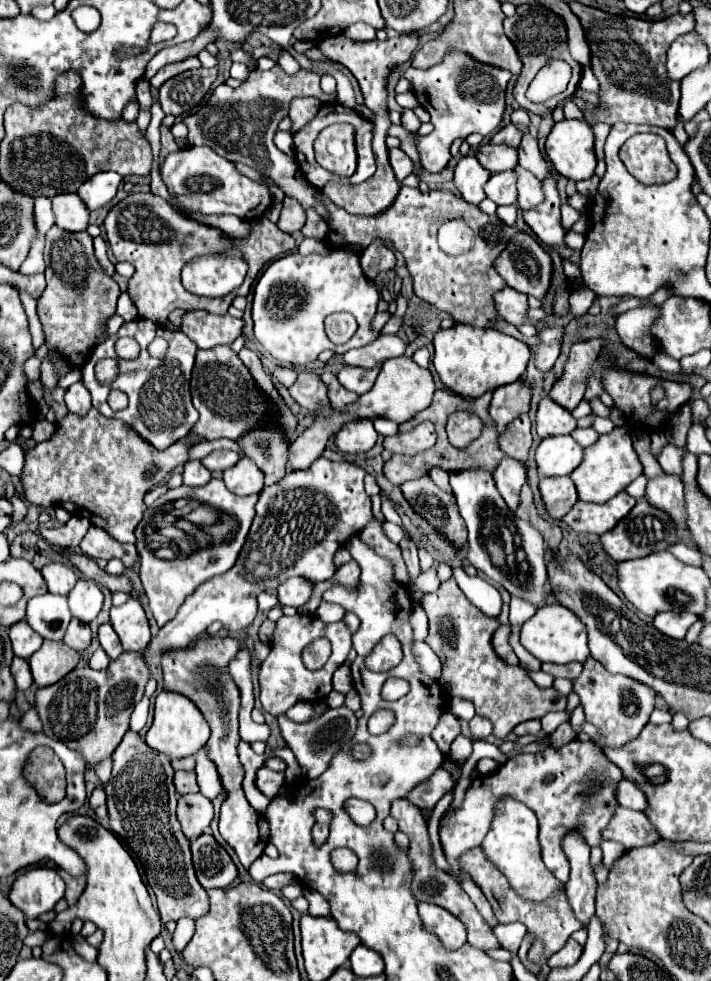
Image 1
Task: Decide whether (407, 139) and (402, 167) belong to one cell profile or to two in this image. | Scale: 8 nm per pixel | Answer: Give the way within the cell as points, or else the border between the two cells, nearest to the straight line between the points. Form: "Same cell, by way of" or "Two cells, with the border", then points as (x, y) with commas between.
Two cells, with the border (400, 148), (411, 158), (411, 161), (414, 162)

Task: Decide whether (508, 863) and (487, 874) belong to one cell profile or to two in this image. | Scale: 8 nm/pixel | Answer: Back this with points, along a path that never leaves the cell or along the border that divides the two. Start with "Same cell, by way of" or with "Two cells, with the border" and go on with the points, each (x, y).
Two cells, with the border (481, 846), (489, 861), (498, 869), (498, 872), (501, 872), (507, 878), (509, 885), (515, 890), (515, 893), (518, 893), (519, 897), (526, 899)

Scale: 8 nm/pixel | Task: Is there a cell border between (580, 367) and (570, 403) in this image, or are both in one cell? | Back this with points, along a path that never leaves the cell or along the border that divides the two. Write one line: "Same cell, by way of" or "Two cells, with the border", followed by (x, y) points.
Same cell, by way of (571, 402)

